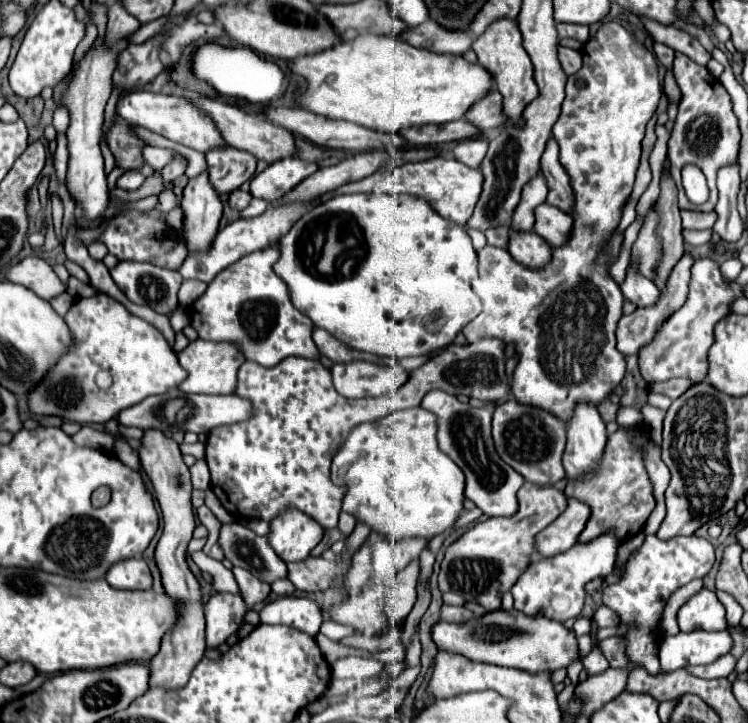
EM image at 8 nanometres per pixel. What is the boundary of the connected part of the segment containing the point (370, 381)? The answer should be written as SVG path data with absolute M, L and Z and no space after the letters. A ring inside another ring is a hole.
M366 361L336 363L332 367L334 387L340 395L358 399L358 397L380 397L384 393L396 391L406 383L410 373L398 367L382 367Z

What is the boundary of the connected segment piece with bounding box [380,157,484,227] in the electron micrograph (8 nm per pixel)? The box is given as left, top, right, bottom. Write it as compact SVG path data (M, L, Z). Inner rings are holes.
M432 157L426 161L418 161L418 163L406 163L380 177L380 189L384 193L388 195L408 193L408 195L422 197L444 219L450 219L462 227L466 225L466 221L470 219L478 203L478 197L482 193L482 183L484 183L484 175L480 169L472 169L456 159L446 159L446 157Z

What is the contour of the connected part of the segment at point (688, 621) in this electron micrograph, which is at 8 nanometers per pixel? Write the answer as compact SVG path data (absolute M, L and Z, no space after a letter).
M710 589L698 591L678 611L678 625L682 631L724 631L728 627L724 607Z

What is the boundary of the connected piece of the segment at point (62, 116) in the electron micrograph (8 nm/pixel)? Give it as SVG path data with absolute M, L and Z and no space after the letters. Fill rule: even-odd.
M56 109L56 113L54 113L54 129L56 129L56 133L60 135L60 133L64 133L66 131L66 127L68 127L68 113L64 111L64 109Z

